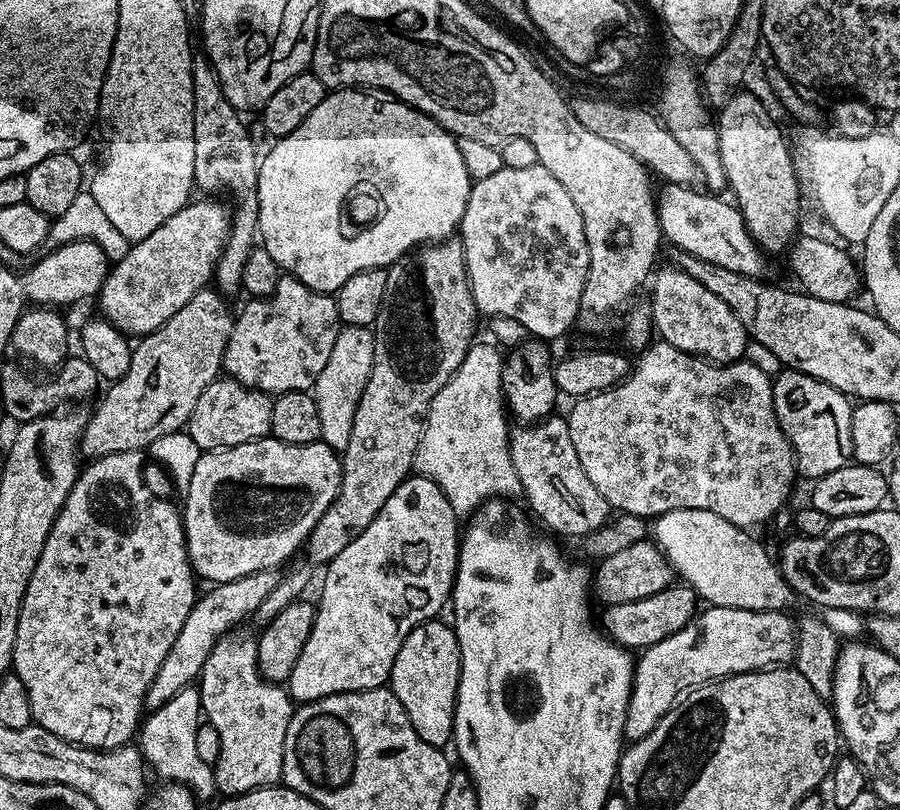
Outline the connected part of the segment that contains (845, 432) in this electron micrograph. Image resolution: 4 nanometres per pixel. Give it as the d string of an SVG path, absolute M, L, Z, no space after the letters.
M784 370L780 377L775 377L772 380L772 409L776 411L776 417L780 423L780 429L786 434L786 438L792 444L792 454L794 457L794 468L797 473L800 472L809 478L818 476L825 476L834 470L842 470L842 466L846 466L852 460L852 439L850 438L850 418L852 417L852 409L854 407L853 401L845 396L843 392L839 392L837 388L832 388L826 382L816 380L812 376L807 376L805 372L794 372L791 370Z

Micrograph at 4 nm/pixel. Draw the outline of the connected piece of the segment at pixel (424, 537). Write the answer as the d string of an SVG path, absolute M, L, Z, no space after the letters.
M419 474L409 475L408 479L398 486L398 490L394 490L394 494L386 498L386 506L382 506L374 522L370 522L370 526L366 526L366 530L362 530L362 534L358 534L358 538L354 538L354 542L350 542L350 546L346 546L346 550L342 550L342 554L338 554L338 558L334 558L328 563L328 567L323 569L324 585L320 588L316 621L310 630L310 638L306 638L306 646L302 646L302 654L298 654L298 666L294 666L290 678L286 681L288 695L293 701L309 704L312 700L321 700L334 694L365 692L371 688L383 688L389 683L394 658L398 650L402 650L402 642L406 642L410 630L414 630L420 624L425 624L430 619L439 617L440 611L449 603L452 586L456 582L456 564L460 560L460 541L462 539L462 528L461 525L456 525L456 520L458 520L458 513L450 506L443 490L430 478Z

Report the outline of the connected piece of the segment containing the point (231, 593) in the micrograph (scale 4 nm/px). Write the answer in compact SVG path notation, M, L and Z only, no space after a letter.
M276 570L255 572L246 574L237 580L231 580L225 584L209 587L209 592L197 599L196 605L190 610L186 622L182 624L182 630L178 630L178 638L174 638L174 646L170 646L170 654L166 654L166 662L158 670L154 682L150 682L150 690L146 697L149 709L160 708L178 690L195 685L200 679L200 673L206 666L206 658L210 658L210 650L218 643L226 633L233 631L244 619L251 617L262 606L263 600L270 595L270 590L278 586L281 573Z

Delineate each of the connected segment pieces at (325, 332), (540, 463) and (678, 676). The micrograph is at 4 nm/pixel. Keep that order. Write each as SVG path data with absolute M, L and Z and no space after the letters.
M281 275L274 294L252 298L244 309L239 309L232 325L230 342L226 342L223 371L229 377L242 382L248 388L266 392L275 398L287 392L308 392L315 389L318 374L330 359L330 350L334 350L334 342L341 330L340 315L335 295L310 290L297 276Z
M553 414L539 424L520 426L511 433L510 454L514 462L514 470L520 479L522 496L528 499L532 512L552 532L560 536L587 536L609 523L610 505L598 490L594 490L594 482L586 478L586 470L582 470L582 462L578 462L578 450L574 450L574 442L570 438L568 421L563 415Z
M705 607L703 611L692 617L691 622L682 626L682 630L678 630L678 634L670 634L670 638L662 638L662 642L643 649L639 653L634 664L632 693L624 723L625 741L641 740L646 734L650 734L650 730L654 730L654 726L658 726L660 717L667 714L693 686L714 680L723 680L726 676L737 676L743 672L759 672L773 666L784 666L795 655L796 630L793 617L788 617L788 614Z

